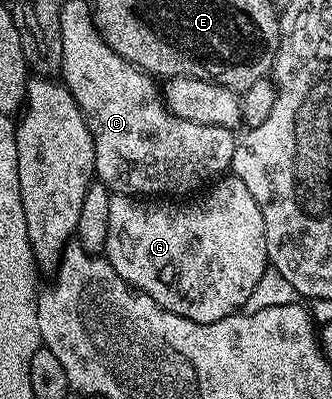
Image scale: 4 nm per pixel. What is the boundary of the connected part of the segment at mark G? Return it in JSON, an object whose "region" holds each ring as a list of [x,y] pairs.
{"region":[[[222,176],[206,192],[207,194],[203,198],[198,198],[195,202],[178,200],[175,201],[178,202],[175,206],[170,203],[173,202],[170,200],[147,200],[142,196],[111,193],[110,203],[108,204],[108,240],[104,251],[105,257],[110,259],[112,268],[116,268],[118,275],[128,285],[133,286],[138,293],[152,296],[152,300],[156,300],[156,304],[160,304],[168,312],[176,312],[176,316],[184,316],[188,320],[200,324],[212,324],[216,320],[224,320],[230,314],[239,313],[268,267],[266,241],[264,240],[264,216],[260,216],[260,207],[256,205],[256,200],[252,200],[252,192],[248,192],[244,180],[233,176]]]}

